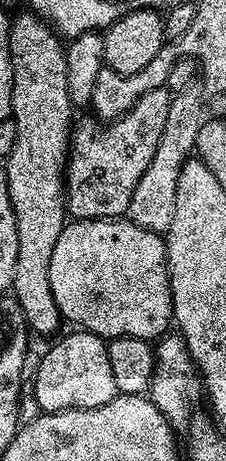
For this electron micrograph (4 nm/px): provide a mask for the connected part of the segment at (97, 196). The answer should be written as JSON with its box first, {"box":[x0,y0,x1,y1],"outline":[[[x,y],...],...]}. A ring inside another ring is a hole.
{"box":[65,87,171,220],"outline":[[[168,87],[152,88],[143,94],[118,120],[104,124],[96,118],[76,121],[71,133],[69,159],[65,166],[65,207],[73,220],[116,220],[124,217],[131,206],[131,196],[143,172],[155,155],[163,126],[166,125],[167,110],[171,93]]]}

